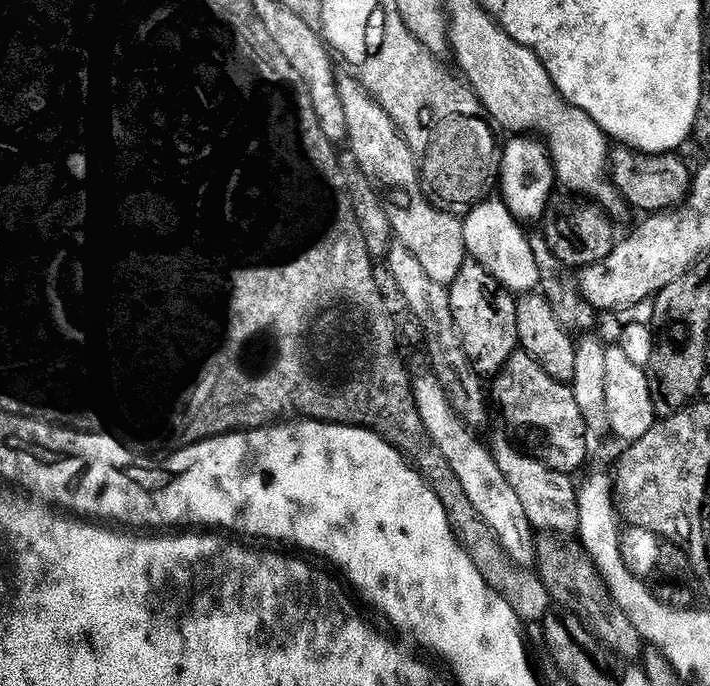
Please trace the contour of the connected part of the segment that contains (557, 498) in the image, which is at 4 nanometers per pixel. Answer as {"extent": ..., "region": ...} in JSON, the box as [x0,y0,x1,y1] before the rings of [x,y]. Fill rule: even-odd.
{"extent":[495,431,579,532],"region":[[[497,431],[495,436],[500,439],[500,459],[497,460],[505,479],[515,491],[519,501],[524,504],[524,512],[530,523],[552,522],[558,532],[566,531],[569,526],[579,520],[578,493],[576,484],[569,475],[560,473],[545,461],[538,461],[526,456],[513,446],[511,437],[505,431]]]}

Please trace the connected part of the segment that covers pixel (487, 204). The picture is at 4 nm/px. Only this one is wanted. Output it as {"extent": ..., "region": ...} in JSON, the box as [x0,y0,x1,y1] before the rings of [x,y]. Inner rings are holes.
{"extent":[463,200,541,296],"region":[[[487,200],[482,204],[477,204],[471,209],[463,219],[465,228],[465,244],[467,255],[477,263],[484,272],[490,274],[496,280],[501,288],[507,290],[513,295],[520,296],[532,290],[539,289],[541,272],[536,262],[536,256],[531,248],[529,237],[525,235],[525,230],[521,223],[518,222],[509,212],[503,201]]]}

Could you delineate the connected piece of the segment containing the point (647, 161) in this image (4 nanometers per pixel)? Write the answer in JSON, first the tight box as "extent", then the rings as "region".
{"extent":[610,147,693,214],"region":[[[617,147],[610,156],[612,183],[633,209],[641,208],[644,214],[671,213],[679,209],[688,191],[691,191],[693,173],[676,154],[650,156],[631,148]]]}

